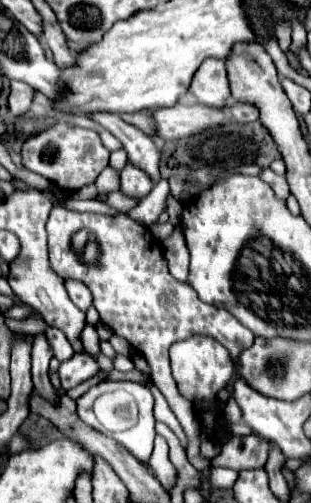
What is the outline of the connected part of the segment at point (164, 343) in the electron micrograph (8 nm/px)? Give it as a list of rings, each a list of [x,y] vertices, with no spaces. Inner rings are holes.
[[[54,206],[48,222],[46,222],[46,232],[48,232],[48,252],[50,252],[50,268],[64,280],[74,278],[84,282],[92,296],[94,296],[94,308],[100,314],[100,320],[118,336],[126,338],[128,344],[146,358],[150,370],[152,370],[152,380],[154,384],[160,388],[160,392],[166,400],[170,410],[174,412],[174,416],[178,418],[178,422],[182,424],[186,438],[188,438],[188,460],[196,466],[196,470],[204,472],[210,466],[208,458],[200,456],[200,430],[198,430],[198,422],[194,422],[194,412],[190,410],[190,406],[186,406],[186,400],[178,394],[176,382],[170,376],[170,362],[168,362],[168,348],[170,344],[174,344],[178,338],[188,338],[190,334],[206,334],[214,340],[218,340],[224,348],[228,348],[228,352],[232,354],[232,360],[236,362],[238,354],[242,350],[246,350],[248,346],[252,346],[254,342],[254,334],[244,328],[232,314],[228,314],[228,310],[224,308],[216,308],[212,304],[206,304],[198,298],[198,294],[194,294],[192,286],[186,282],[176,280],[166,266],[166,258],[162,254],[162,246],[158,240],[154,240],[154,236],[150,236],[150,230],[134,220],[130,220],[126,214],[118,214],[118,216],[108,216],[108,214],[94,214],[94,212],[72,212],[66,210],[62,206]]]

